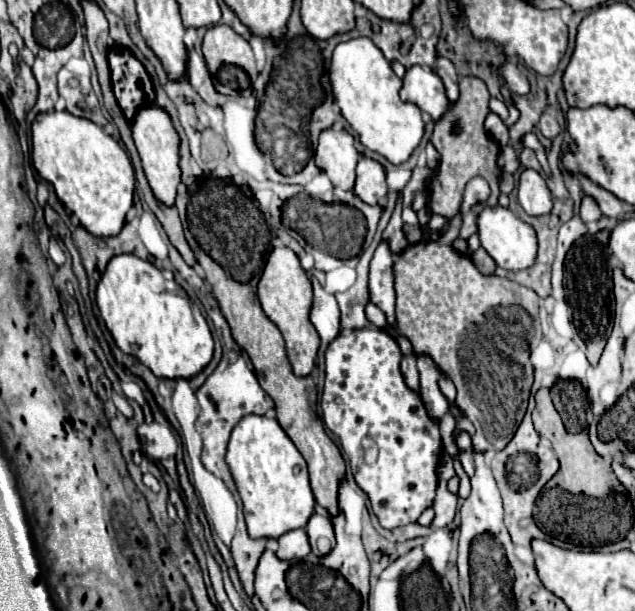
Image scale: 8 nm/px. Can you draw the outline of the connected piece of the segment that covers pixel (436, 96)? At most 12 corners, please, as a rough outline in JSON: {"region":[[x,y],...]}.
{"region":[[421,66],[405,72],[399,96],[433,122],[449,110],[439,74]]}

